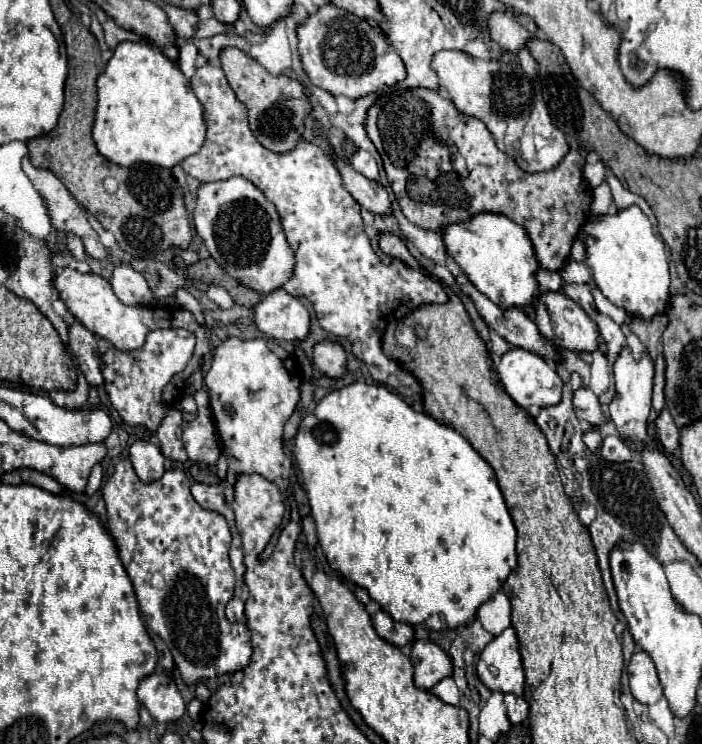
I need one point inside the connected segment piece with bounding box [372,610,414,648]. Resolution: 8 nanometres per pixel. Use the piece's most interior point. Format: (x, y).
(396, 633)

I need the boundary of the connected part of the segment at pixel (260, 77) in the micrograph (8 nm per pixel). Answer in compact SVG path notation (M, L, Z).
M238 48L222 50L220 60L234 94L248 110L250 130L254 132L258 142L276 154L294 150L304 134L304 118L312 114L312 104L304 92L304 86L296 78L290 78L286 74L272 76L252 56L244 54Z

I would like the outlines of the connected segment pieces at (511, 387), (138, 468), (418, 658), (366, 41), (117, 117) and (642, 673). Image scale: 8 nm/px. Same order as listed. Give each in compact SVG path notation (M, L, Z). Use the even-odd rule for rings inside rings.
M512 348L502 356L502 362L498 364L498 378L504 386L504 390L512 396L512 400L522 406L522 408L530 408L530 406L538 406L538 408L548 408L552 404L560 402L562 396L562 378L558 376L556 370L552 370L542 356L528 352L524 348Z
M134 442L130 446L130 462L138 478L146 484L160 480L160 476L164 474L164 456L160 454L160 448L152 442Z
M414 640L410 660L414 664L414 684L422 690L430 690L440 680L452 676L452 660L434 642Z
M332 4L322 6L316 14L308 16L306 22L298 28L298 50L302 56L304 70L310 76L312 84L316 84L318 88L322 88L334 96L338 96L338 94L348 96L350 100L358 100L360 96L368 96L386 86L394 86L396 82L404 80L404 76L406 76L404 62L400 60L396 50L388 44L388 40L370 22L360 20L354 14L340 10Z
M120 42L108 60L104 72L98 76L98 108L96 108L96 122L92 138L96 142L98 152L118 164L118 166L132 166L136 162L146 162L162 168L174 168L184 158L196 154L206 136L206 120L204 108L196 94L190 88L188 78L182 70L172 62L164 52L156 46L144 42Z
M636 652L626 666L632 696L642 704L656 704L662 698L662 686L652 658L646 652Z

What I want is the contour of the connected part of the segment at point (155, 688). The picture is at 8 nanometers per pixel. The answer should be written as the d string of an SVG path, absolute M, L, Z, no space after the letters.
M166 674L146 676L138 686L138 700L158 722L174 722L186 712L176 684Z

